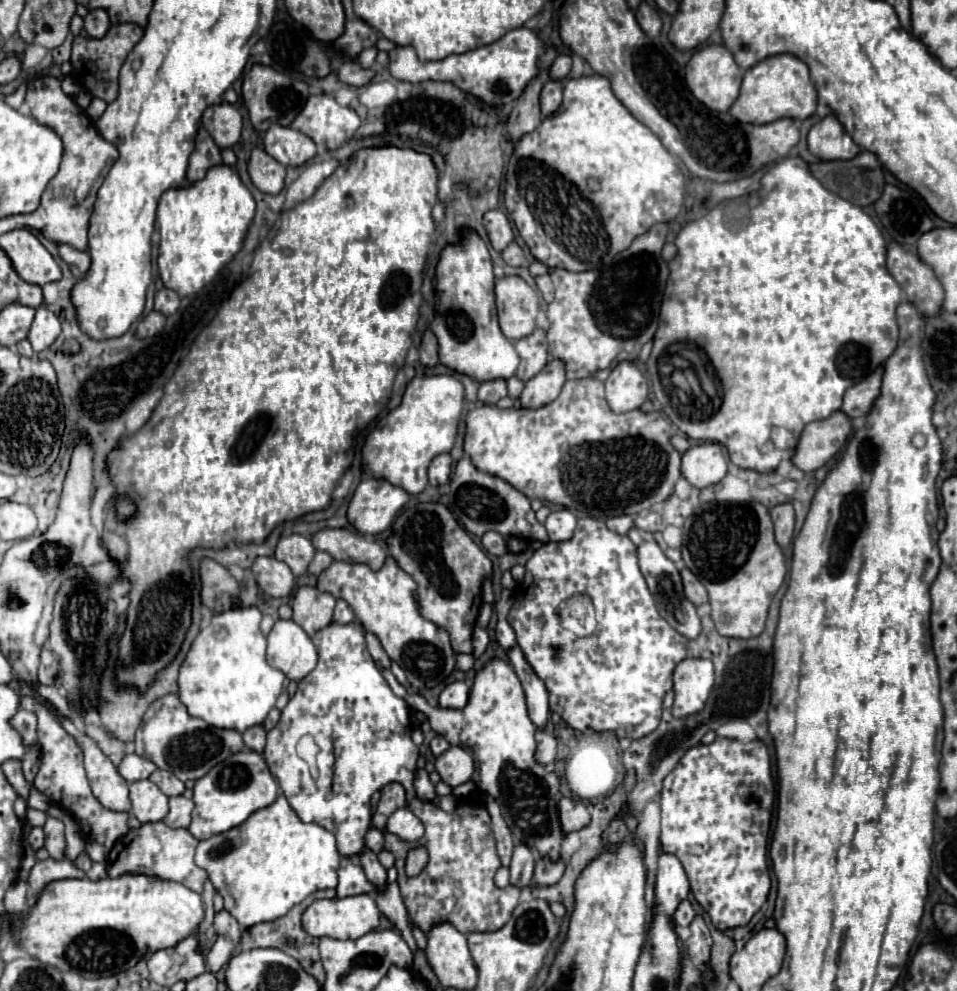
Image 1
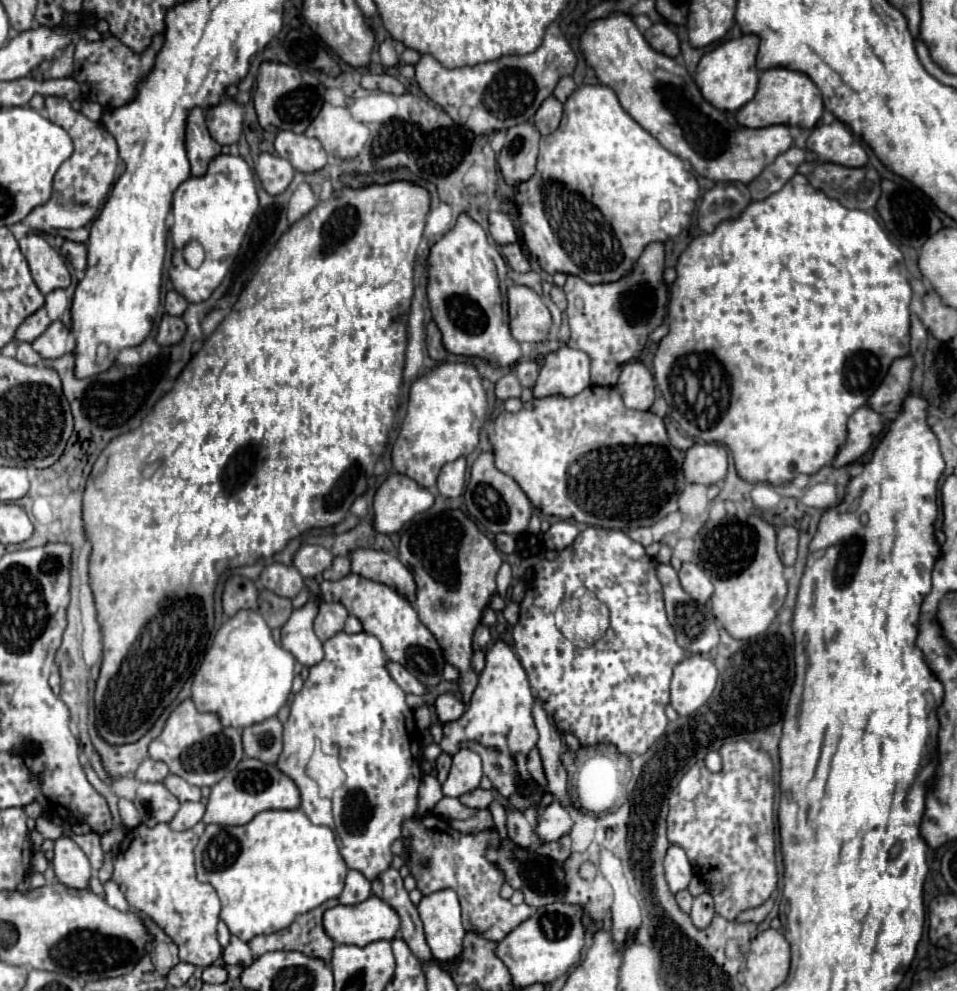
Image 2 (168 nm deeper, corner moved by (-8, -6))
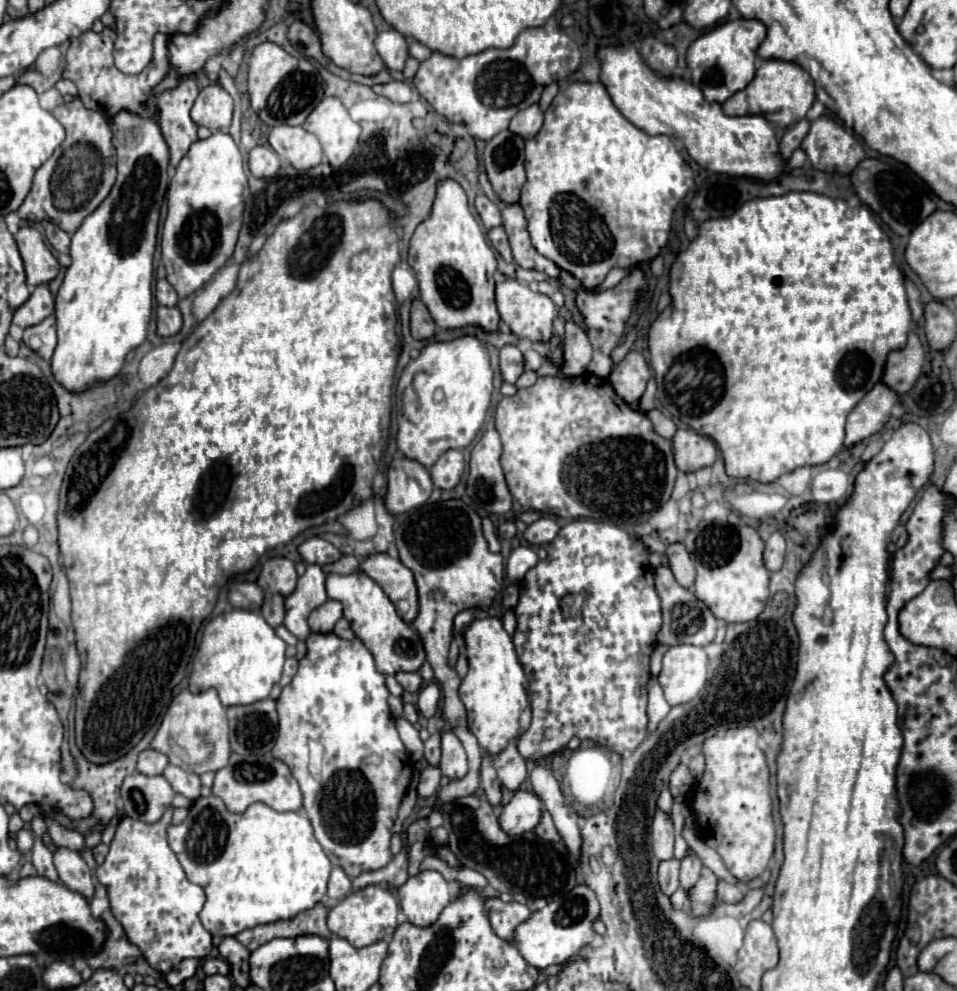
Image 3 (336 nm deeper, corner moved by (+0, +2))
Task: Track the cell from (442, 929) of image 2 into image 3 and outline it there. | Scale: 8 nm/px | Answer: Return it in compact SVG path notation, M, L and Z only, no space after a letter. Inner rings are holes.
M426 870L398 888L398 900L408 922L420 928L432 926L452 902L450 886L442 874Z

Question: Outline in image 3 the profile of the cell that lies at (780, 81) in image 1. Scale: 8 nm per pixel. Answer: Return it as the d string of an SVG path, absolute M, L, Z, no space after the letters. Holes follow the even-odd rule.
M764 60L762 66L756 70L754 80L742 92L736 92L730 100L726 100L722 108L728 116L758 114L770 120L772 124L786 128L802 120L814 100L814 82L810 80L810 74L804 68L798 68L798 64L790 64L784 60Z

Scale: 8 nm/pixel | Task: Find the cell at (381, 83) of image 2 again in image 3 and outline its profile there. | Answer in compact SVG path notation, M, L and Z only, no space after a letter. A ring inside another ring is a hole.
M392 80L392 82L386 82L386 84L376 84L372 86L376 94L382 94L386 98L390 98L392 102L408 102L410 96L412 96L412 90L408 88L406 82L398 82L398 80Z

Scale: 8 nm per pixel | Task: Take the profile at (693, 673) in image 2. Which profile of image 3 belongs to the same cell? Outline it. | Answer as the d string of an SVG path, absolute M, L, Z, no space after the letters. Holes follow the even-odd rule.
M678 644L668 648L662 658L662 672L658 682L662 684L668 704L690 702L706 684L708 656L700 646Z

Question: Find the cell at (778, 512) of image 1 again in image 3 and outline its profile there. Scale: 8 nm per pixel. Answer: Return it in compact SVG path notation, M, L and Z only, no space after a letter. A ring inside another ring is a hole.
M774 532L768 540L766 540L766 550L764 550L764 564L770 572L778 572L782 568L784 562L784 554L786 554L786 542L784 536L780 532Z

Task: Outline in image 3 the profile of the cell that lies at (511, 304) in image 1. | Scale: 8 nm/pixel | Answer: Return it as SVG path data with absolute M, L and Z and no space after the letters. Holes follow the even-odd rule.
M504 280L496 284L496 304L502 322L508 324L516 336L524 336L532 342L548 342L552 338L552 322L556 316L556 308L548 296L532 292L518 280Z

